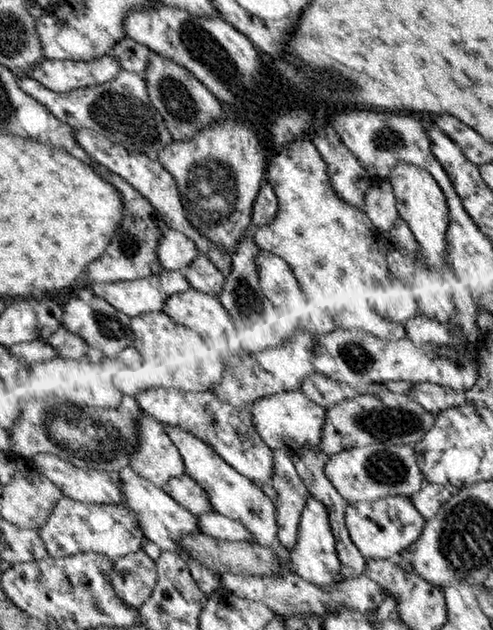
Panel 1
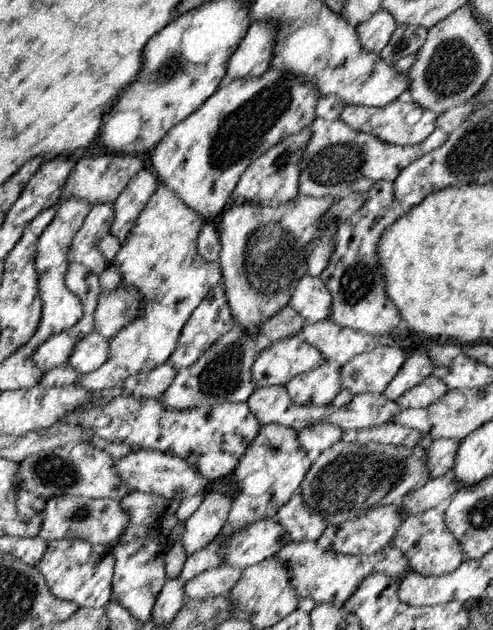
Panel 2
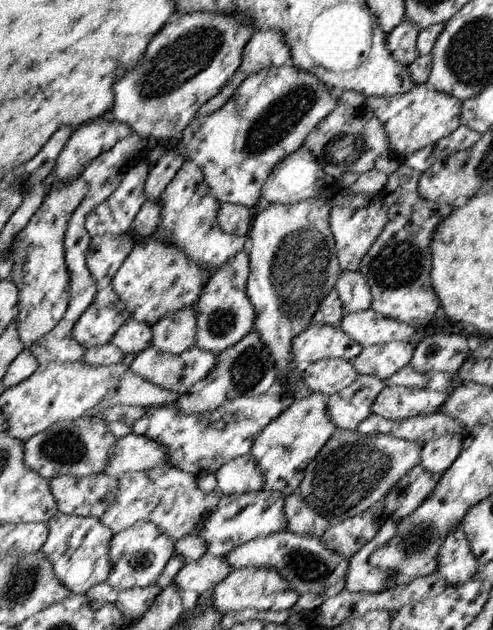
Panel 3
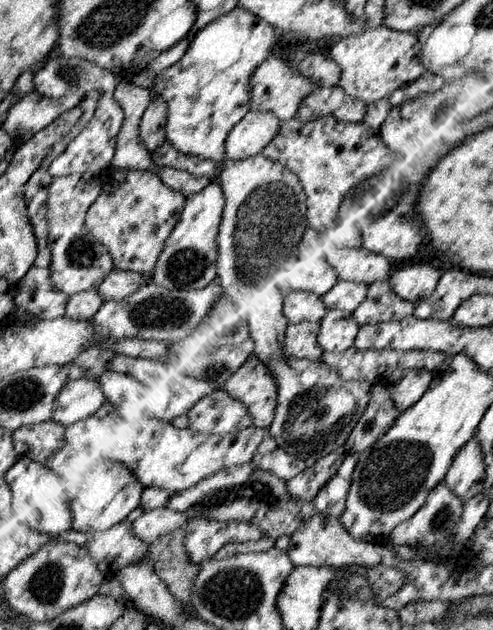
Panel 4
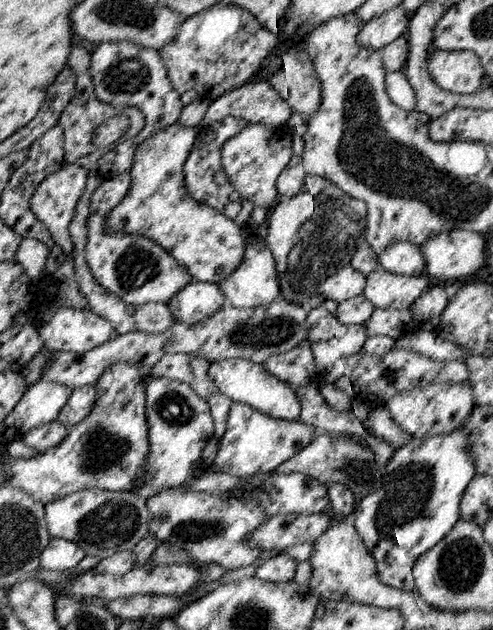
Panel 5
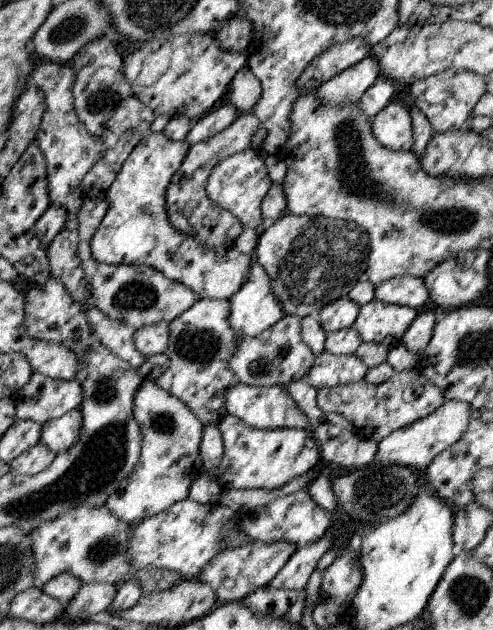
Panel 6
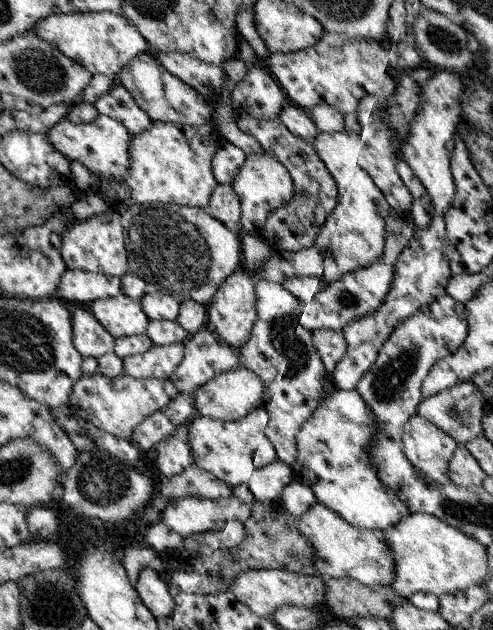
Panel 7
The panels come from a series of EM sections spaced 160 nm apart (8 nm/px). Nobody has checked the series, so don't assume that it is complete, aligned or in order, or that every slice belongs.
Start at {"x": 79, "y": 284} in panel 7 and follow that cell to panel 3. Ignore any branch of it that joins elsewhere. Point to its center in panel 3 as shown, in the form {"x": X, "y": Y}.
{"x": 353, "y": 289}

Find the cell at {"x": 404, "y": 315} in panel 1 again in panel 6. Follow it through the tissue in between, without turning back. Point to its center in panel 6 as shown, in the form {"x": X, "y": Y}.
{"x": 203, "y": 341}

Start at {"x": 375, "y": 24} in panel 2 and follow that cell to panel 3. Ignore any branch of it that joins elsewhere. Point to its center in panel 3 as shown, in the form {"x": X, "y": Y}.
{"x": 402, "y": 42}

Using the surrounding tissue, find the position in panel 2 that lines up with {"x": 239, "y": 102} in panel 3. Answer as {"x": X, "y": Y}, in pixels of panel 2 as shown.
{"x": 209, "y": 121}

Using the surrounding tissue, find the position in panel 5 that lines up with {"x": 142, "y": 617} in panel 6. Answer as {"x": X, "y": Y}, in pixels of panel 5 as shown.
{"x": 139, "y": 596}

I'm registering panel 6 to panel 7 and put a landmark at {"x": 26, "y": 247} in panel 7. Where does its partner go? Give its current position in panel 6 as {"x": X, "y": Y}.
{"x": 470, "y": 256}

